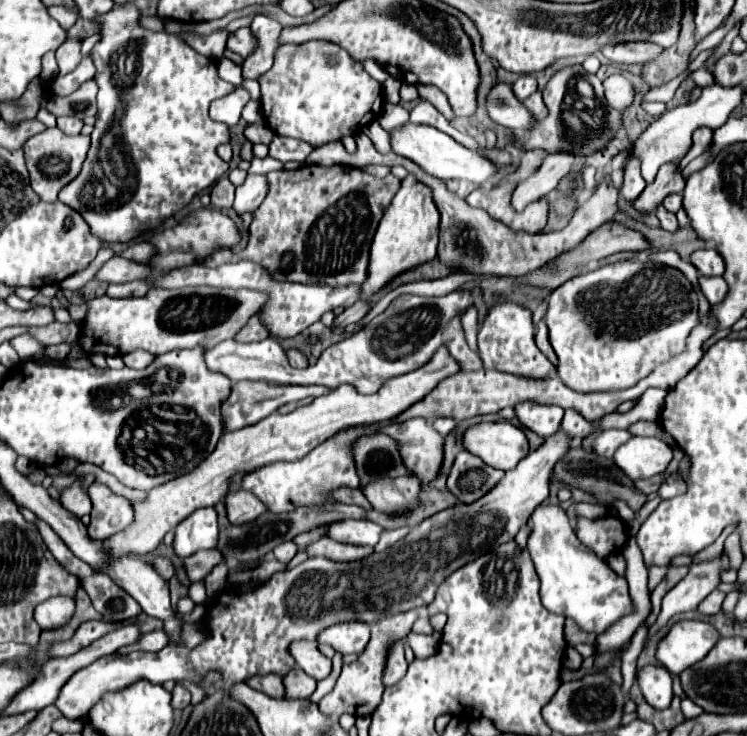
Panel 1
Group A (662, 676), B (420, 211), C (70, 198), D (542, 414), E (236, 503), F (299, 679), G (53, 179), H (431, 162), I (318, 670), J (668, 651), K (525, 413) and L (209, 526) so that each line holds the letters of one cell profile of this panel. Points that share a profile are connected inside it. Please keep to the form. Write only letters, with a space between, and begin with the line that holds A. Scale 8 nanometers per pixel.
A
B
C
D K
E
F
G
H
I
J
L

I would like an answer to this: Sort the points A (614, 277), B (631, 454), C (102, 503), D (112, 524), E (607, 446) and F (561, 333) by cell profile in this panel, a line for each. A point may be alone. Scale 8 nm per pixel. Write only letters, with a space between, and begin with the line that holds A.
A F
B
C D
E

